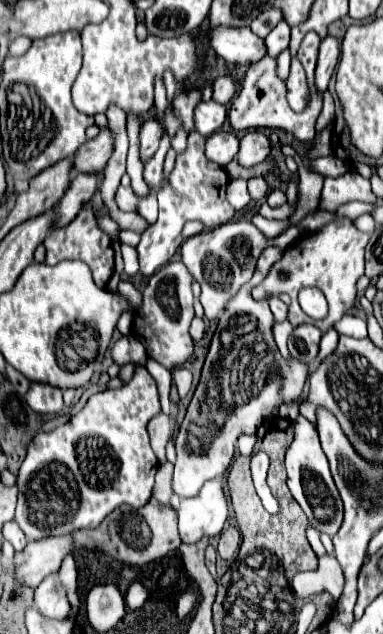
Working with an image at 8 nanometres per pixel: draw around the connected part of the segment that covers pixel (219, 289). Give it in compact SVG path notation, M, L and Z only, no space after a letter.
M238 220L238 222L228 222L224 226L212 228L208 232L200 232L192 238L188 238L182 244L182 262L194 276L194 280L202 286L200 294L200 304L204 306L204 316L208 320L216 320L224 306L230 302L232 296L238 294L238 290L252 278L256 260L262 254L264 248L276 246L280 250L286 250L290 244L294 244L298 238L298 228L290 228L278 238L268 240L254 224L248 220Z

